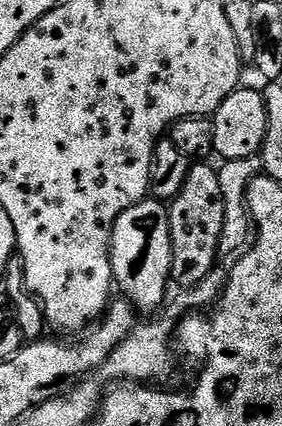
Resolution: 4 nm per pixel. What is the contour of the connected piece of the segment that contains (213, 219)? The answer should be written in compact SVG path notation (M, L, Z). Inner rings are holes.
M205 160L190 165L187 184L183 184L179 196L168 203L173 245L172 281L188 288L196 288L209 275L211 268L215 268L219 240L223 236L223 188L219 188L218 167L209 165L213 164Z

